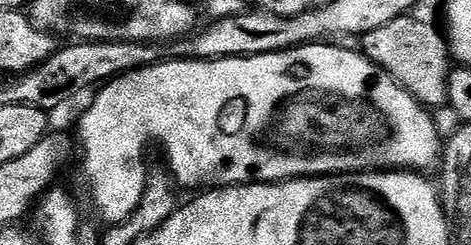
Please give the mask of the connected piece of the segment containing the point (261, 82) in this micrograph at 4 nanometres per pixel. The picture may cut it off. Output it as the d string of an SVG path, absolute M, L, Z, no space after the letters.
M317 41L315 43L306 43L302 47L292 47L289 51L275 51L269 55L246 55L238 59L169 59L154 64L153 67L140 67L137 71L128 71L125 75L118 75L115 79L108 80L95 92L96 96L92 99L92 104L88 107L88 112L80 119L80 139L78 135L78 147L84 150L84 175L88 178L88 183L92 186L92 203L96 206L96 211L105 219L105 224L115 225L117 223L125 223L127 219L135 215L138 205L144 196L144 190L148 188L148 176L150 168L148 168L148 142L153 139L156 143L161 143L164 146L164 155L168 158L167 170L170 172L171 178L175 180L181 188L184 187L200 187L196 189L215 189L217 187L239 187L242 183L284 183L288 179L303 179L314 175L354 175L361 171L415 171L417 173L428 173L432 166L439 164L442 159L442 138L436 128L433 116L430 114L429 108L423 107L422 104L416 102L416 98L410 93L406 93L406 89L402 89L383 71L380 67L375 67L372 62L366 58L359 50L351 51L337 47L328 41Z

